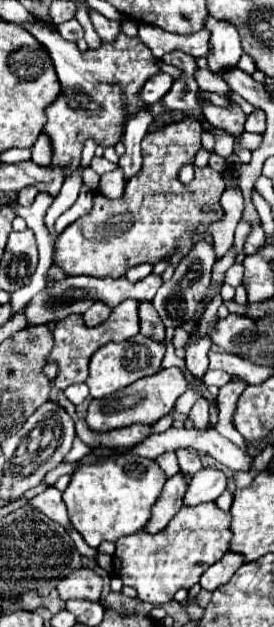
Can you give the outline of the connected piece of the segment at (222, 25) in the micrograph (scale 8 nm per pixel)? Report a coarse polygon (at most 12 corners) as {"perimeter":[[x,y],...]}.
{"perimeter":[[208,16],[212,32],[208,70],[222,74],[242,56],[240,36],[228,22]]}

